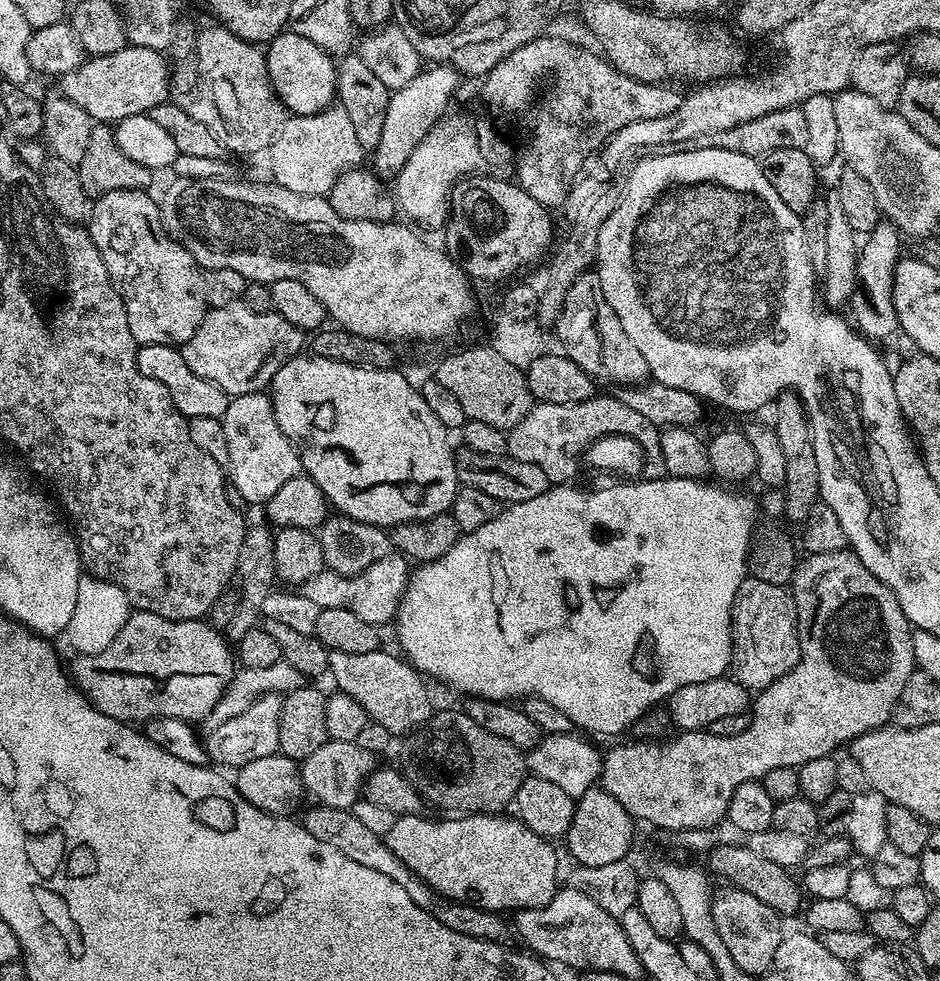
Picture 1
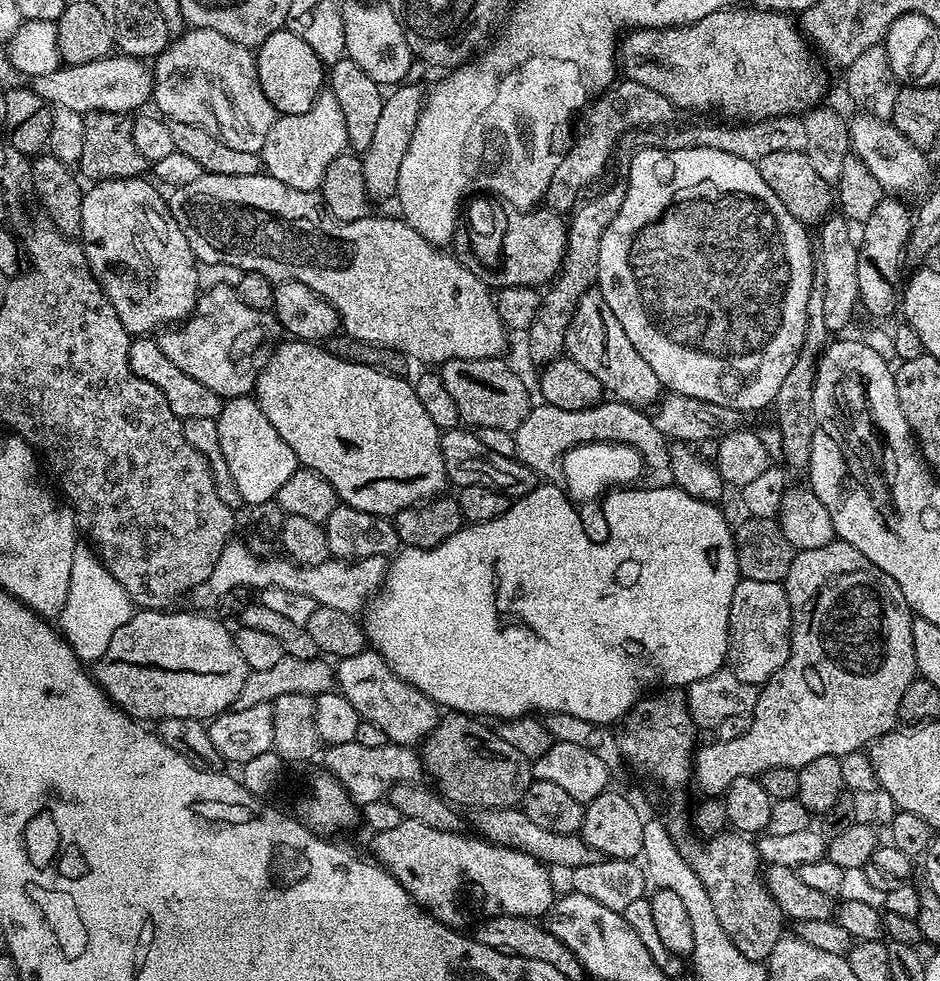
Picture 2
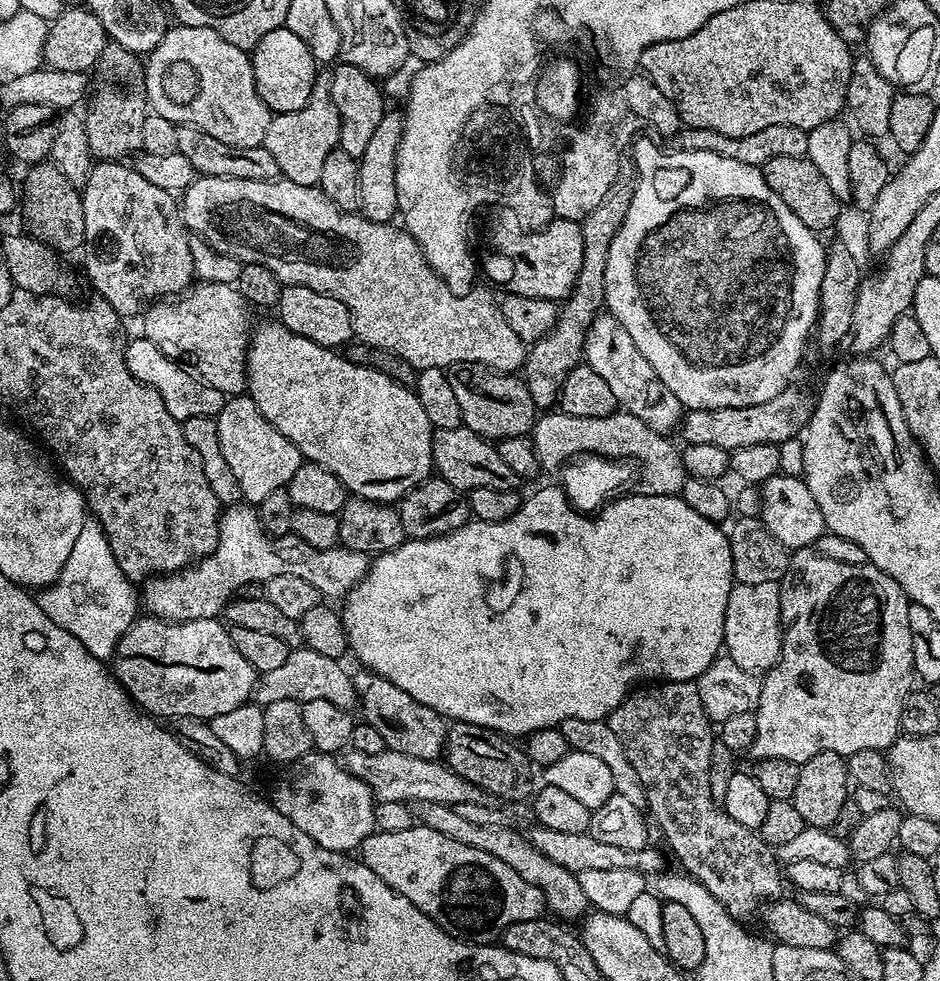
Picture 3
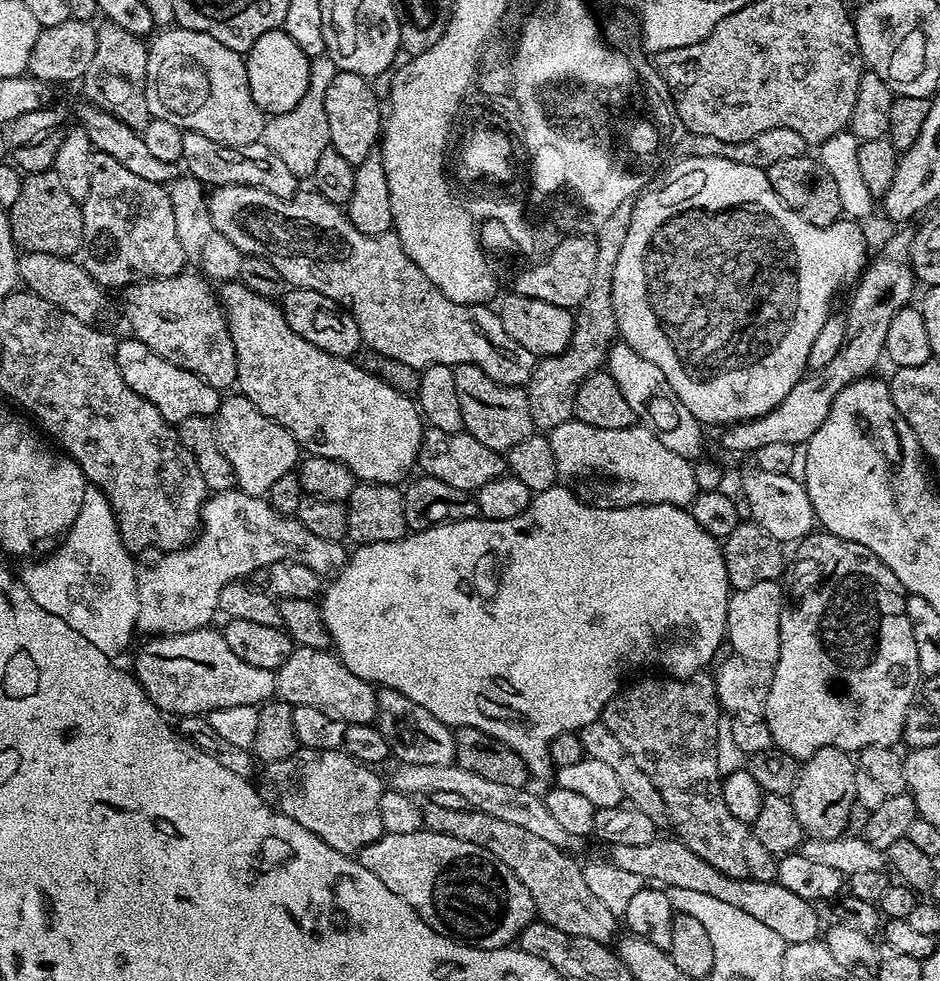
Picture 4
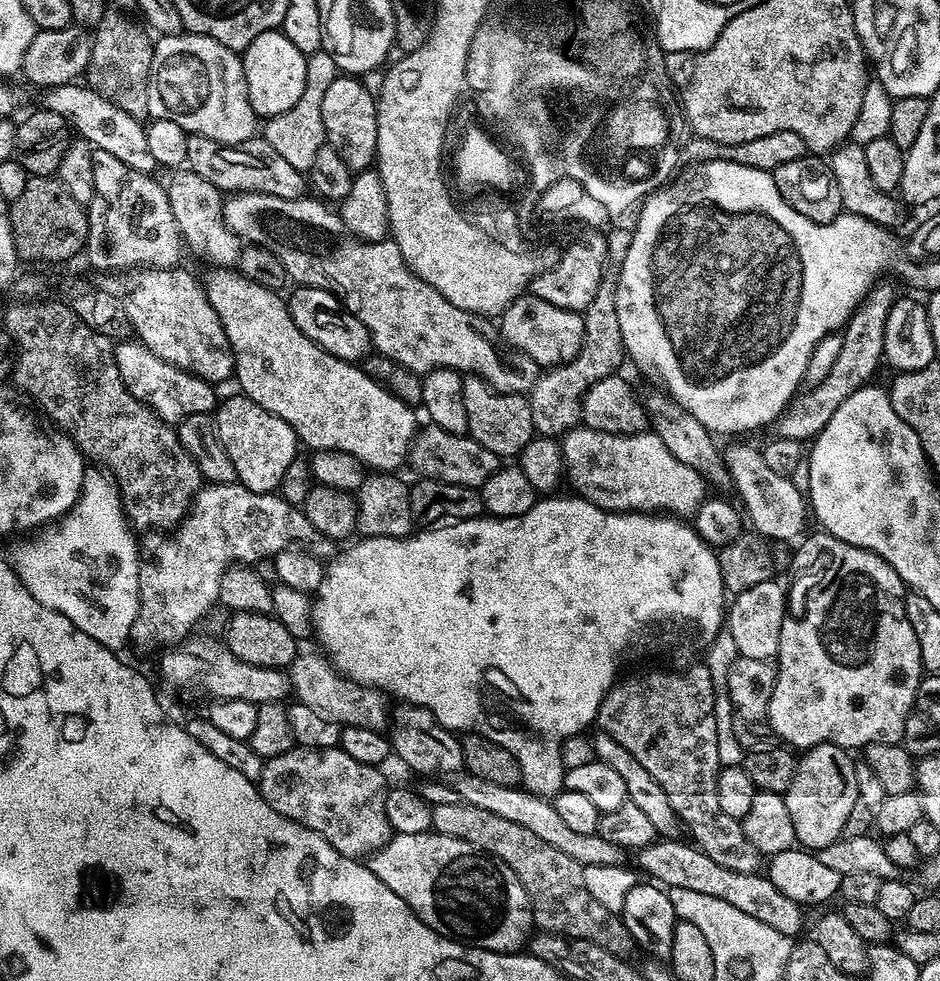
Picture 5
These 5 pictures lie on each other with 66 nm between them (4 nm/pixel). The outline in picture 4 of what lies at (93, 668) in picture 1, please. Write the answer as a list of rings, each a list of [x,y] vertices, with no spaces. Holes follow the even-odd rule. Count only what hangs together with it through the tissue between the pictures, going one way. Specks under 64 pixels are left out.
[[[215,627],[199,628],[198,630],[190,630],[186,634],[178,634],[177,636],[154,636],[145,639],[144,645],[140,648],[140,653],[136,656],[136,668],[134,667],[134,680],[141,688],[146,690],[147,696],[159,706],[161,712],[171,714],[173,712],[176,718],[181,716],[204,716],[214,710],[222,710],[226,706],[250,706],[261,705],[266,700],[273,699],[276,696],[276,673],[271,668],[259,668],[258,666],[250,666],[250,662],[242,662],[242,658],[238,658],[238,654],[234,654],[234,650],[230,650],[230,646],[226,646],[226,638],[223,631],[217,630]]]

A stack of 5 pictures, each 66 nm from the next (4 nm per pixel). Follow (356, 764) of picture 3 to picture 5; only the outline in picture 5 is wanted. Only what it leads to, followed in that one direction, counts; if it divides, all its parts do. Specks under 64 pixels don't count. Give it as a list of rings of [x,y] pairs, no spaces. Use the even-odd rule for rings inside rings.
[[[467,774],[455,777],[454,787],[461,800],[470,806],[479,806],[482,810],[490,810],[490,814],[498,814],[510,822],[518,822],[518,826],[526,826],[542,842],[550,842],[554,850],[562,850],[562,854],[570,854],[574,862],[584,866],[614,866],[621,863],[622,850],[614,846],[614,842],[606,842],[598,834],[577,834],[569,830],[564,819],[558,815],[555,803],[551,799],[535,796],[523,787],[498,786],[498,782],[486,782],[486,778],[478,778]]]

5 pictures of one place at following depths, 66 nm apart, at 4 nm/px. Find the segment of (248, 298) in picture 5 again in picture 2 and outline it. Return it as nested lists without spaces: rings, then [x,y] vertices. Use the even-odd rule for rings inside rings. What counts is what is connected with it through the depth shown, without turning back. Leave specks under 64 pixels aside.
[[[288,338],[277,343],[276,347],[272,349],[266,366],[256,380],[254,399],[262,406],[262,414],[266,414],[266,418],[270,418],[274,430],[278,430],[278,434],[282,434],[286,446],[290,446],[290,450],[294,450],[297,461],[303,467],[314,470],[322,478],[326,478],[326,482],[330,482],[330,486],[334,486],[336,499],[339,503],[349,504],[354,510],[366,510],[366,514],[394,518],[402,510],[414,508],[418,504],[423,504],[441,495],[447,489],[444,487],[449,487],[450,484],[440,445],[442,429],[434,426],[434,421],[426,415],[422,402],[418,402],[415,387],[409,381],[407,384],[406,381],[404,376],[391,376],[385,372],[374,370],[370,366],[358,366],[354,362],[346,362],[342,358],[330,354],[327,347],[321,346],[319,343]]]

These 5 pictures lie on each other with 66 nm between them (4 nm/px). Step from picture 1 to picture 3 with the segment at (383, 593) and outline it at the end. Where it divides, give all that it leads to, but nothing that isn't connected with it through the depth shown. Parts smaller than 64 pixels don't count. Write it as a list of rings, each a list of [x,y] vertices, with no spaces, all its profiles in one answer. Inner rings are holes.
[[[228,506],[220,514],[220,541],[216,548],[203,560],[180,569],[179,572],[157,574],[148,577],[142,584],[142,608],[147,615],[156,616],[159,620],[197,620],[198,618],[217,619],[223,613],[228,601],[233,599],[247,584],[259,585],[270,578],[278,578],[278,574],[294,574],[296,578],[306,578],[314,590],[318,590],[321,597],[337,596],[343,598],[348,595],[357,582],[368,573],[370,556],[367,552],[350,550],[343,546],[335,548],[315,548],[302,538],[287,534],[284,536],[269,535],[265,531],[257,509],[252,506]]]

